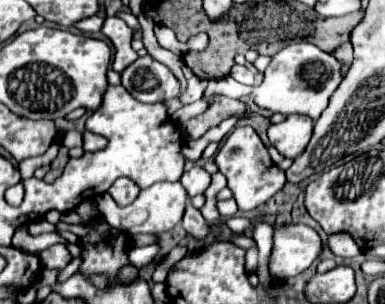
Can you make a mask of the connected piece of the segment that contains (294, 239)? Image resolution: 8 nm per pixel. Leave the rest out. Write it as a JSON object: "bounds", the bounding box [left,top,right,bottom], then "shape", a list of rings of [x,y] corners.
{"bounds":[270,225,322,279],"shape":[[[284,225],[274,229],[274,249],[270,257],[270,275],[272,279],[286,279],[306,271],[322,253],[320,235],[306,225]]]}

